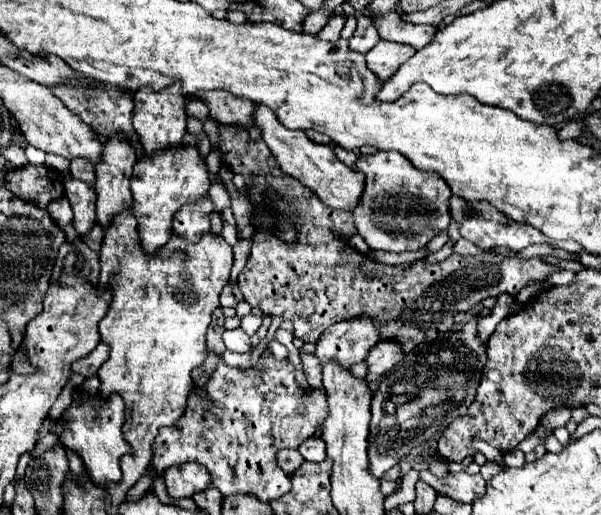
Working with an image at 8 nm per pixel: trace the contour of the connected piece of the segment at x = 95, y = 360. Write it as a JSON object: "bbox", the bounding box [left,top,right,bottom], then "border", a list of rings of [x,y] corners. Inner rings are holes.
{"bbox":[72,343,110,379],"border":[[[100,343],[92,353],[88,353],[88,355],[82,357],[82,359],[78,359],[78,361],[72,365],[72,371],[80,373],[80,375],[84,375],[84,377],[88,379],[88,377],[96,375],[96,371],[98,371],[100,365],[108,359],[108,355],[110,355],[110,347],[108,347],[106,343]]]}

